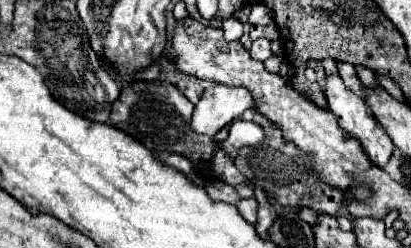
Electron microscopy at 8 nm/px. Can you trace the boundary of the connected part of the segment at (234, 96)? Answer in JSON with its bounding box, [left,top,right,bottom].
[191,86,253,136]

